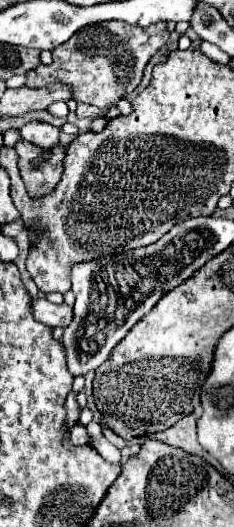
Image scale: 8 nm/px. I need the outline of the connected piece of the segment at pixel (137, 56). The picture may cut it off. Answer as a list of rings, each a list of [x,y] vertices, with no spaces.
[[[100,22],[78,30],[68,42],[52,50],[54,62],[50,66],[36,66],[26,74],[28,88],[40,88],[50,82],[66,82],[74,88],[74,100],[98,106],[112,120],[120,112],[116,102],[130,94],[140,82],[148,60],[168,42],[170,34],[166,24],[158,22],[148,28],[132,26],[126,22]]]

